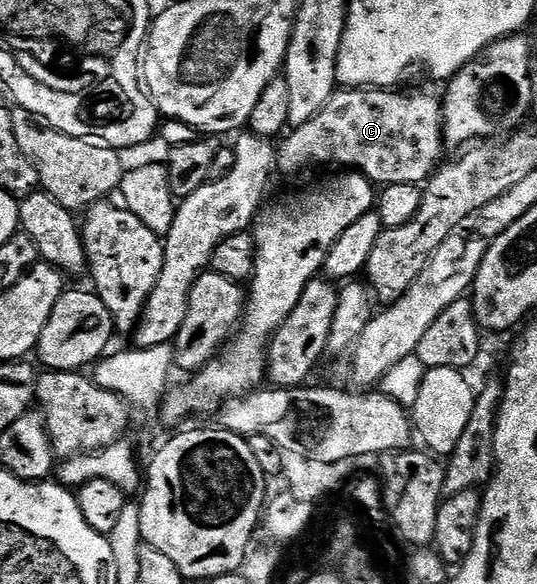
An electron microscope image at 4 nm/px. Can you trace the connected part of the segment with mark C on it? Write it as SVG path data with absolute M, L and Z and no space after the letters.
M341 88L334 92L311 122L303 122L303 126L292 129L280 141L276 171L297 176L320 164L334 164L337 170L363 173L377 186L424 185L443 160L443 104L438 97L436 100L425 92L397 91L401 90Z

